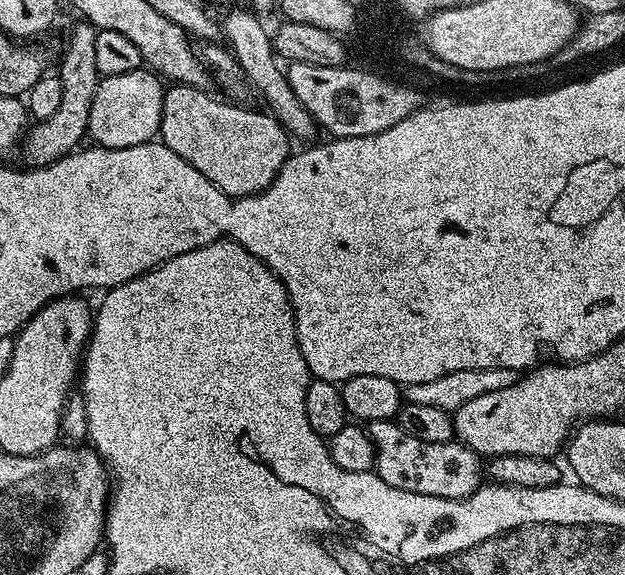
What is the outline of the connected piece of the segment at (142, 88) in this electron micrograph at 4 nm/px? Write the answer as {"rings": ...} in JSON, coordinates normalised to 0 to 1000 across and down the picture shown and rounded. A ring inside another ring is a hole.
{"rings":[[[224,118],[194,132],[160,134],[149,181],[142,188],[139,233],[154,254],[213,257],[243,245],[254,231],[264,150],[256,130]]]}

